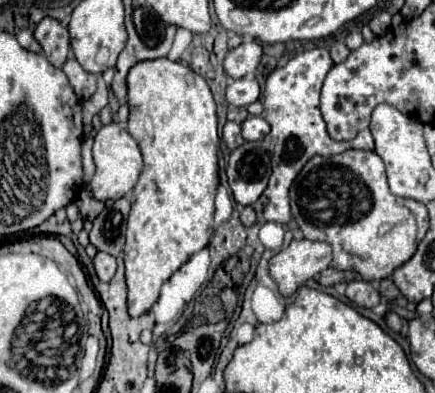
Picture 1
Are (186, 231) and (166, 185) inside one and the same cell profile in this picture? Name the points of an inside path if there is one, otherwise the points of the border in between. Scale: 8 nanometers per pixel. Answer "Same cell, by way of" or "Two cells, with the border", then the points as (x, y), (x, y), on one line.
Same cell, by way of (171, 209)

